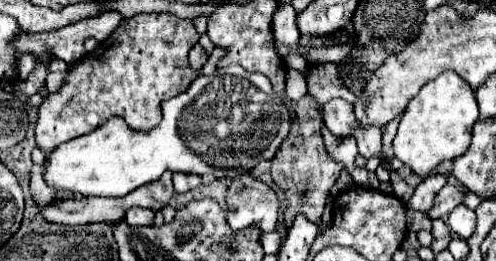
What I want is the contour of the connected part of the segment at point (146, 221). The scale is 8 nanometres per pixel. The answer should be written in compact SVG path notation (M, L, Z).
M131 207L127 211L127 223L129 225L153 225L153 211L147 211L147 209L141 209L141 207Z

